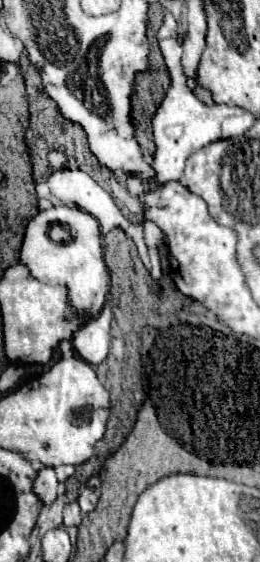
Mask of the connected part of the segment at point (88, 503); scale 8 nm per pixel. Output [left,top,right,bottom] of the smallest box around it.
[79,477,101,513]

